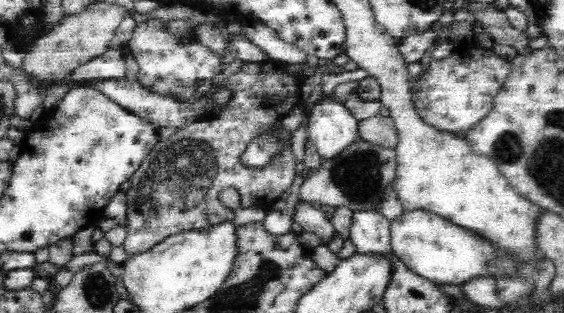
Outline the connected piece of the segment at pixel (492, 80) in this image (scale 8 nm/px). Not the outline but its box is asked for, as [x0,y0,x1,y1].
[412,49,510,133]

